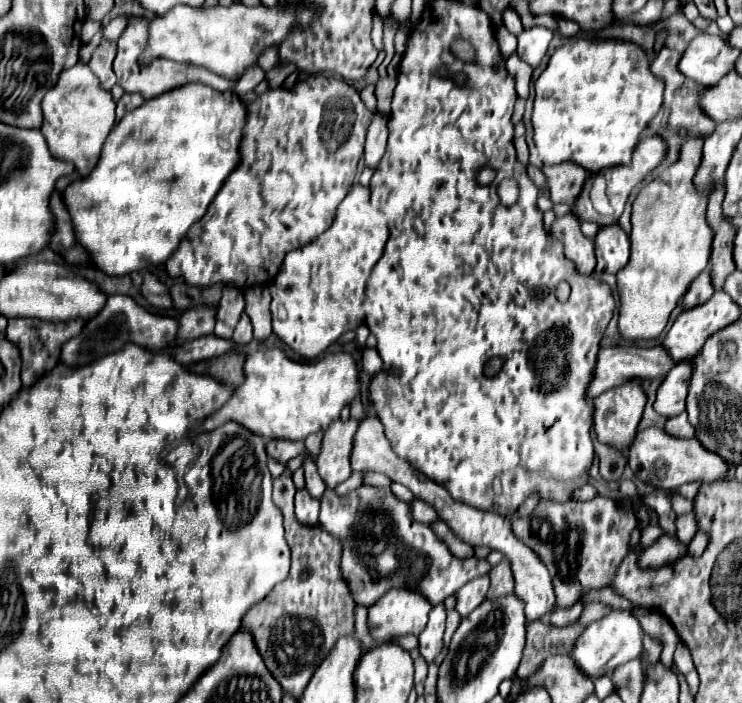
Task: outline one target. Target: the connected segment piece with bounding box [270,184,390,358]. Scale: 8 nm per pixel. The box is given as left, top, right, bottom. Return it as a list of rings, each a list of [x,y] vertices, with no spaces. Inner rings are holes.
[[[354,184],[344,202],[338,206],[332,226],[324,234],[320,234],[314,242],[286,254],[280,272],[270,284],[272,332],[300,356],[316,358],[330,344],[334,344],[344,332],[358,328],[362,322],[352,322],[352,314],[358,312],[358,306],[365,298],[366,283],[374,264],[380,260],[384,252],[388,234],[390,234],[388,220],[380,210],[374,210],[370,206],[370,190],[360,184]]]

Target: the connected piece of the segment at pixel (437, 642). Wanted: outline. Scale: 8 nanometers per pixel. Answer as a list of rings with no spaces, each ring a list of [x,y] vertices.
[[[442,604],[434,606],[424,632],[418,636],[418,650],[420,650],[420,656],[426,660],[426,664],[432,664],[444,648],[444,644],[442,644],[444,620],[446,620],[444,606]]]

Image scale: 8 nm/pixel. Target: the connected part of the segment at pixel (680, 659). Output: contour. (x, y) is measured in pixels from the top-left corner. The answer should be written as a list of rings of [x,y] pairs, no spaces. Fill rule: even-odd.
[[[678,642],[676,652],[674,652],[674,662],[676,662],[676,666],[678,666],[678,670],[680,670],[682,674],[688,674],[690,670],[694,670],[690,652],[688,652],[688,648],[684,646],[684,642]]]

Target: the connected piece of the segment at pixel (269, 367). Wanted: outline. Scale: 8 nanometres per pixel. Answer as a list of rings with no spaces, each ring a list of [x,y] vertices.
[[[268,348],[246,356],[244,382],[216,414],[206,418],[202,432],[216,430],[220,422],[240,422],[240,426],[266,440],[304,440],[338,420],[342,408],[358,394],[358,368],[350,354],[326,354],[312,364],[300,364],[290,360],[282,350]]]

